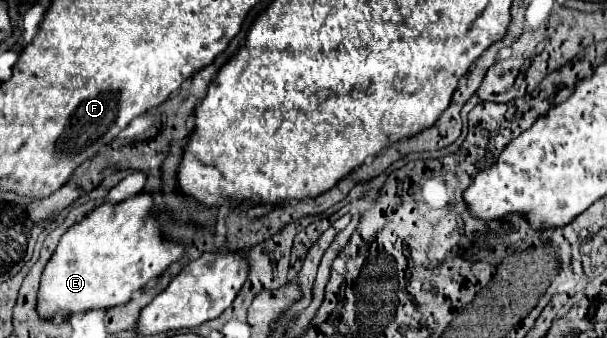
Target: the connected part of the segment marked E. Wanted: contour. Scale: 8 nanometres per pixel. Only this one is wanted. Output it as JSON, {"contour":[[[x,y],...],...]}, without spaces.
{"contour":[[[138,193],[122,203],[104,203],[72,225],[60,239],[54,257],[46,263],[38,289],[36,311],[42,319],[68,319],[74,313],[112,309],[130,301],[132,293],[180,259],[184,247],[160,235],[158,221],[150,215],[152,195]]]}

